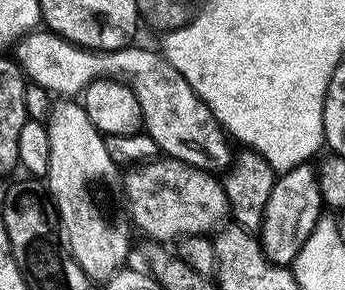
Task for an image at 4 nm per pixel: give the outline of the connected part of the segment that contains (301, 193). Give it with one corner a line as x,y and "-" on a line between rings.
310,162
297,165
282,172
269,193
269,201
263,210
261,242
269,261
284,265
294,264
297,253
309,241
309,237
320,226
319,214
325,211
325,204
319,188
319,173

